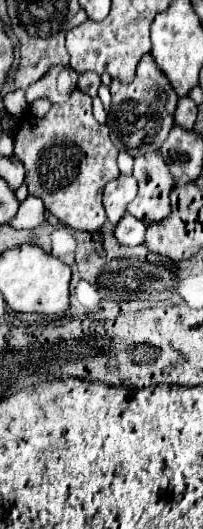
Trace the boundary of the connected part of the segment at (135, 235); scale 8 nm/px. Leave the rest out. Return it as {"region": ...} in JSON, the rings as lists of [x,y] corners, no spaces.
{"region":[[[124,214],[124,218],[122,218],[122,220],[118,222],[118,226],[114,228],[114,234],[116,234],[116,238],[118,238],[120,244],[134,248],[134,246],[144,244],[146,228],[148,228],[146,222],[136,220],[136,218],[130,216],[130,214]]]}

